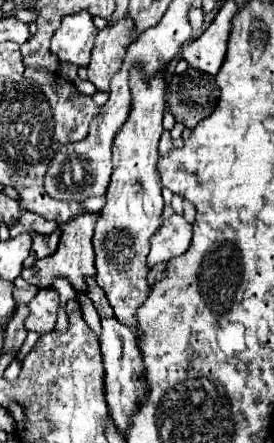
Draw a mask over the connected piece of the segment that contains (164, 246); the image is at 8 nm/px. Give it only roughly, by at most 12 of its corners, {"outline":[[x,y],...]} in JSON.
{"outline":[[182,215],[162,223],[148,267],[182,255],[192,225]]}

